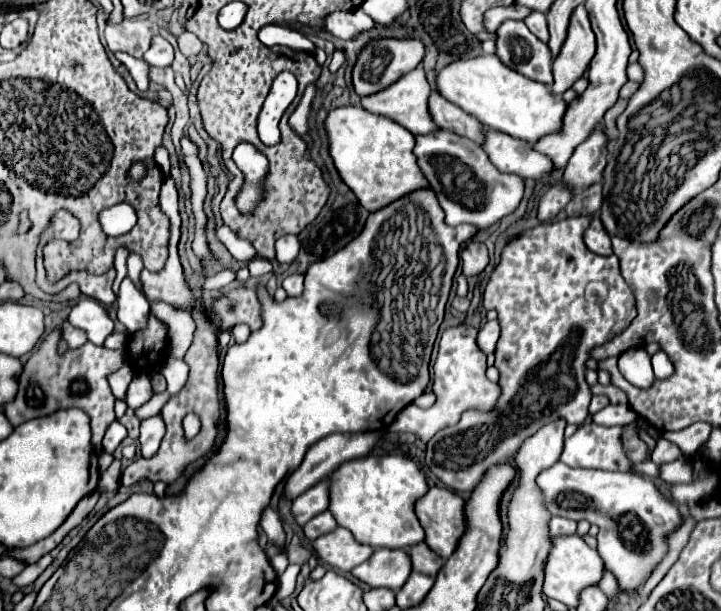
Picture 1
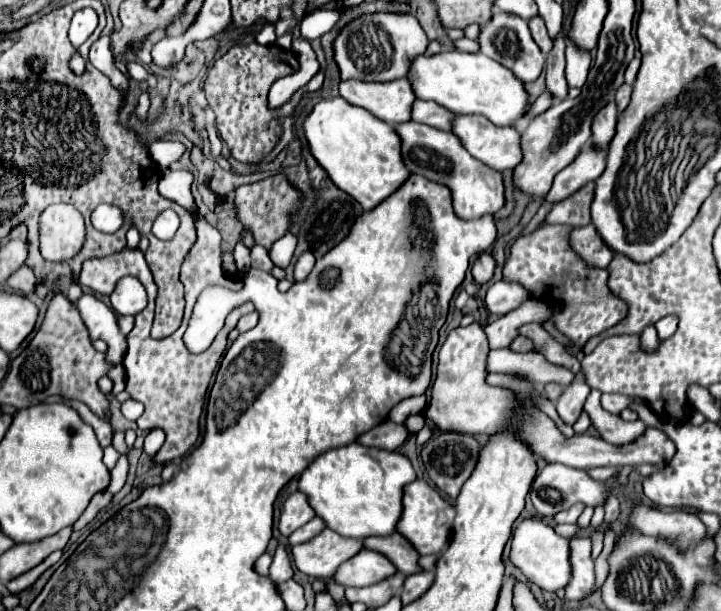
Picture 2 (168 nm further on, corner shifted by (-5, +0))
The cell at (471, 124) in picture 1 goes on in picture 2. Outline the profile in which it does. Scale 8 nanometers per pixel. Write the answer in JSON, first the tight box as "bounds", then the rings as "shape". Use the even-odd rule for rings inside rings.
{"bounds":[411,99,451,131],"shape":[[[417,99],[411,105],[411,121],[451,131],[451,127],[447,127],[447,119],[451,119],[451,111],[443,111],[443,107],[439,107],[437,103],[427,103]]]}

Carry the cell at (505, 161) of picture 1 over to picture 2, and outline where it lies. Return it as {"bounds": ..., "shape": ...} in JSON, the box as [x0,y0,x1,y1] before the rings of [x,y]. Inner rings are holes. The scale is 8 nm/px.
{"bounds":[451,115,521,171],"shape":[[[455,115],[451,131],[475,159],[495,171],[515,169],[521,159],[519,133],[513,127],[495,127],[483,115]]]}

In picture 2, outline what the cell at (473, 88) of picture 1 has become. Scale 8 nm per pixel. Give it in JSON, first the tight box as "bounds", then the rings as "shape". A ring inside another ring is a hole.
{"bounds":[407,51,527,125],"shape":[[[441,51],[437,55],[417,55],[409,67],[407,79],[417,99],[435,101],[457,115],[477,113],[495,125],[513,125],[527,111],[527,91],[507,67],[495,63],[483,53]]]}

